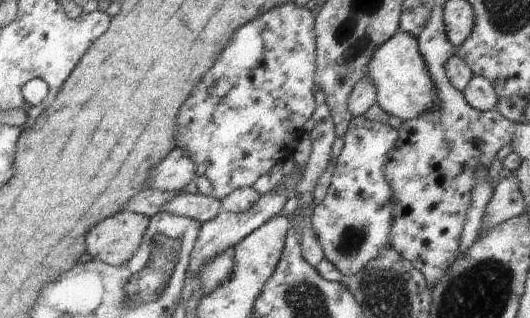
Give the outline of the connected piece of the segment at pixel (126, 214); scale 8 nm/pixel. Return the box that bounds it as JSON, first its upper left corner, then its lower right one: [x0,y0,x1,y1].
[87,209,150,266]

